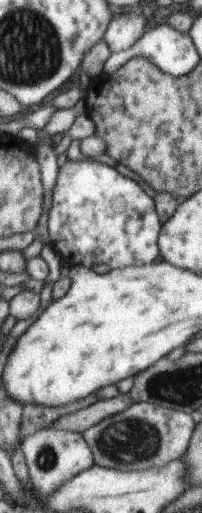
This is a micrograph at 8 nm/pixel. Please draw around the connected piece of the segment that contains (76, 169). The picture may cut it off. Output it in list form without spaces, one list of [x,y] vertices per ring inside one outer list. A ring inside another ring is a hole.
[[[62,159],[51,202],[48,211],[50,244],[70,267],[79,265],[91,269],[95,264],[105,264],[109,268],[120,269],[148,265],[160,254],[158,236],[162,222],[158,217],[155,201],[137,182],[121,175],[116,168],[92,159]]]

